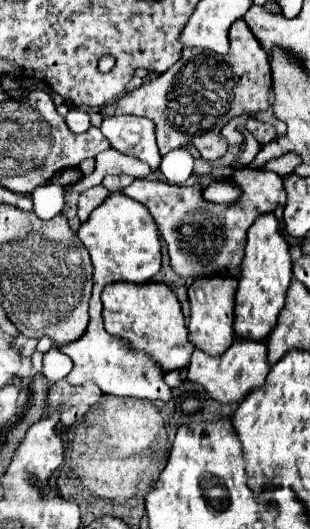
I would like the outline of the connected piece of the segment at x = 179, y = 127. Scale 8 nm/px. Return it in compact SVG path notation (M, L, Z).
M236 21L230 27L230 51L226 55L218 53L188 53L188 49L182 51L182 57L162 75L158 75L152 83L144 83L138 89L126 93L120 101L114 101L112 105L106 105L102 109L102 115L140 115L148 117L156 123L158 129L158 147L160 153L166 155L168 151L182 147L184 143L194 143L200 155L208 161L214 161L226 153L226 141L220 135L220 129L228 119L244 113L256 113L270 107L268 103L268 91L272 87L270 77L270 57L264 53L262 45L256 40L245 21Z

